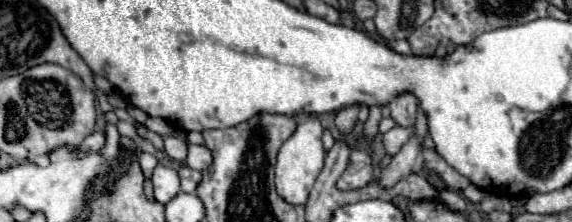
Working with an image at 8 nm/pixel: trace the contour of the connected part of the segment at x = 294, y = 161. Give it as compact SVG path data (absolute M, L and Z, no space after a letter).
M305 117L299 121L297 131L283 143L279 157L277 157L277 167L275 167L275 183L277 183L277 193L285 199L285 203L289 205L305 205L309 191L317 179L317 175L321 173L323 167L323 157L325 157L325 149L321 143L323 137L323 127L317 119L313 117Z

